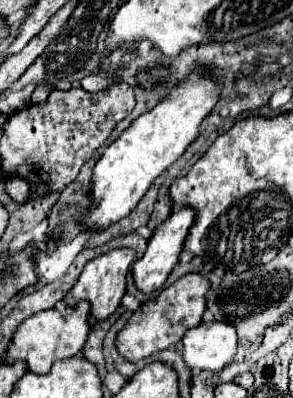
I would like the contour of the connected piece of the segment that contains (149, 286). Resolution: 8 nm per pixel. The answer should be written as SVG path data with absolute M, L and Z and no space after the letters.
M183 206L179 210L175 210L161 226L155 228L153 236L149 238L149 244L147 244L147 250L143 254L141 260L137 260L133 264L133 280L135 280L135 286L141 290L141 292L155 292L159 290L165 280L169 278L173 266L179 262L179 256L183 252L183 244L185 244L185 238L189 234L189 228L193 226L195 222L195 210L189 208L189 206Z

